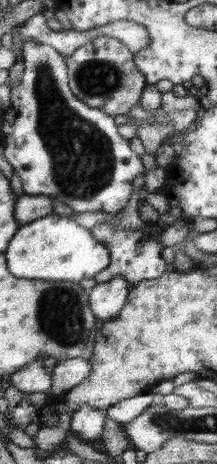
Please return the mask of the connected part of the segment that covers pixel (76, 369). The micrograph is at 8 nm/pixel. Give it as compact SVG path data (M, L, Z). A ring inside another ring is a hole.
M84 357L59 360L52 372L51 395L65 395L92 373L91 363Z

